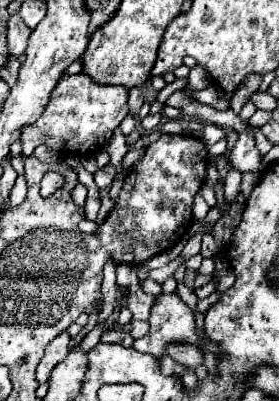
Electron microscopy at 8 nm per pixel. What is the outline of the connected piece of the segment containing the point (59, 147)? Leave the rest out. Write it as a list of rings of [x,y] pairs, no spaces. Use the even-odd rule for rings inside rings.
[[[83,73],[71,77],[65,75],[53,89],[53,95],[45,105],[41,117],[29,127],[25,127],[25,131],[21,133],[23,153],[33,153],[37,145],[47,145],[53,151],[93,155],[95,151],[99,151],[109,143],[109,139],[113,137],[113,129],[129,113],[127,95],[129,95],[127,87],[97,85]]]

